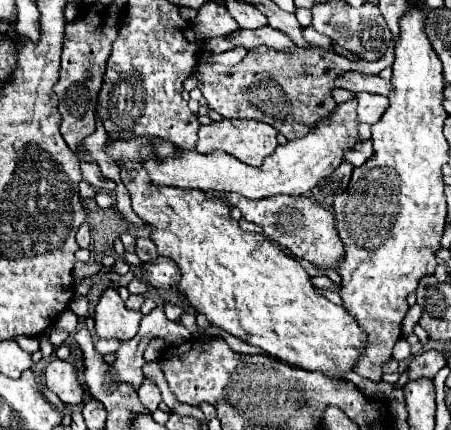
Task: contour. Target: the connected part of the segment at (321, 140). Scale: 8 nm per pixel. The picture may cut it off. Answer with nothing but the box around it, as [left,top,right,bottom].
[145,99,357,199]

